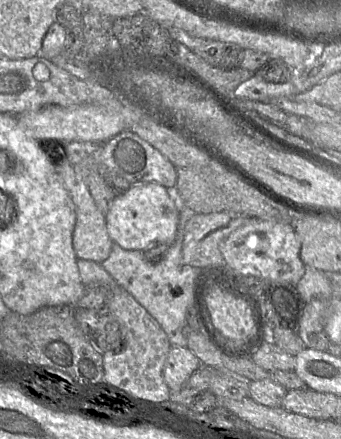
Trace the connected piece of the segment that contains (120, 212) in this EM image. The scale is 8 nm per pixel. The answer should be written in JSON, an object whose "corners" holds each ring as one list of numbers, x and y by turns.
{"corners":[[151,182,131,184,122,195,117,195,105,214,107,232,111,240,125,250,144,250,151,243,172,245,176,239,180,211,186,207,173,195,173,188]]}

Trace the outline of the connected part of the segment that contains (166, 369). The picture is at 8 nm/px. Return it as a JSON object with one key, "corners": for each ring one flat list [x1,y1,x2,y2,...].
{"corners":[[171,345,163,367,164,380,171,391,179,391,200,366,200,360,189,348]]}

